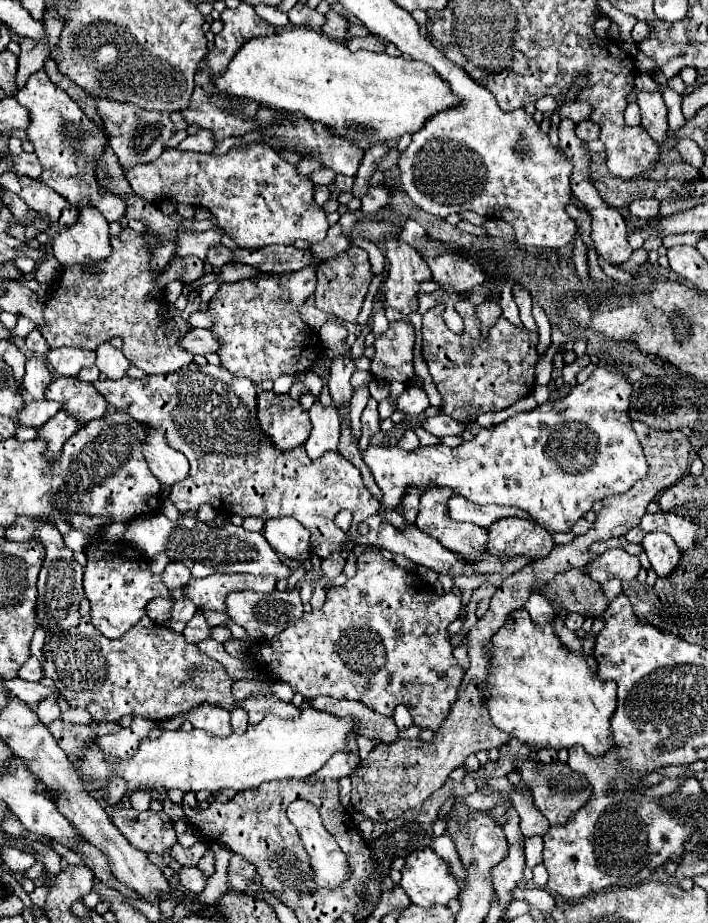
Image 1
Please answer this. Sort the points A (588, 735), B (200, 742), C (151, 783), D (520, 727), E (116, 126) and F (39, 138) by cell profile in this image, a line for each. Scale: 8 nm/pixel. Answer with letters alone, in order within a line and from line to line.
A D
B C
E
F

